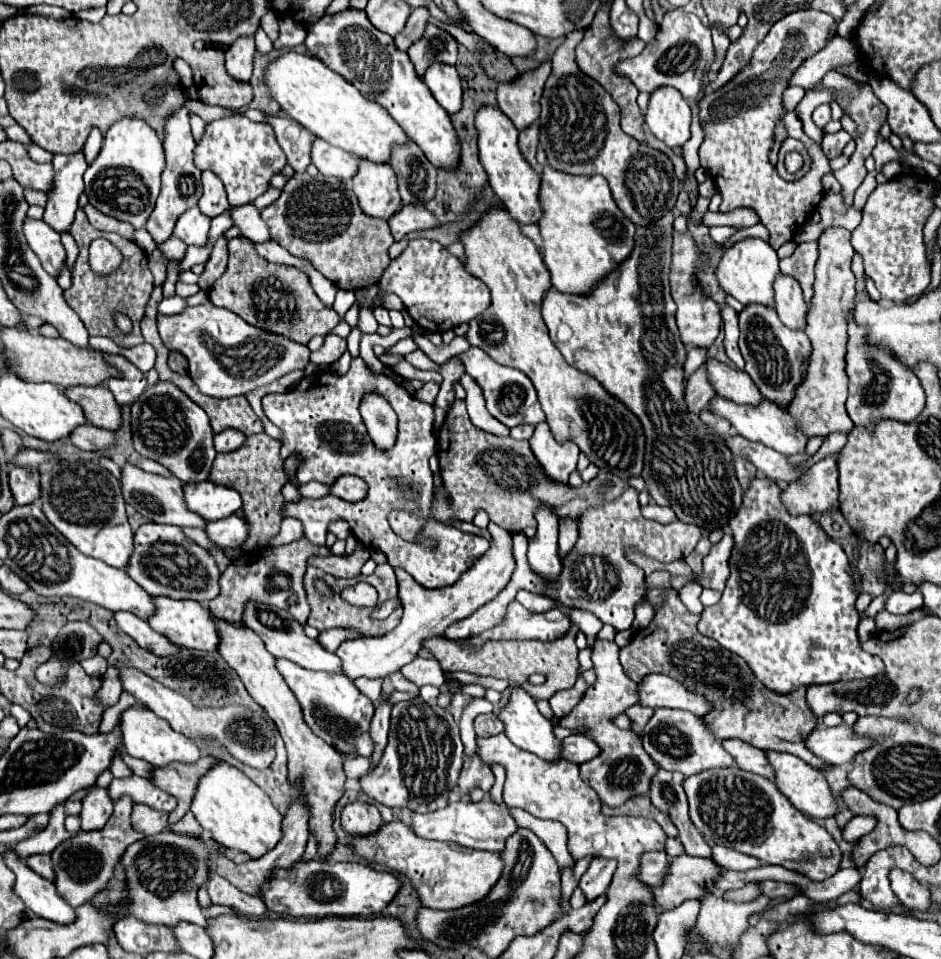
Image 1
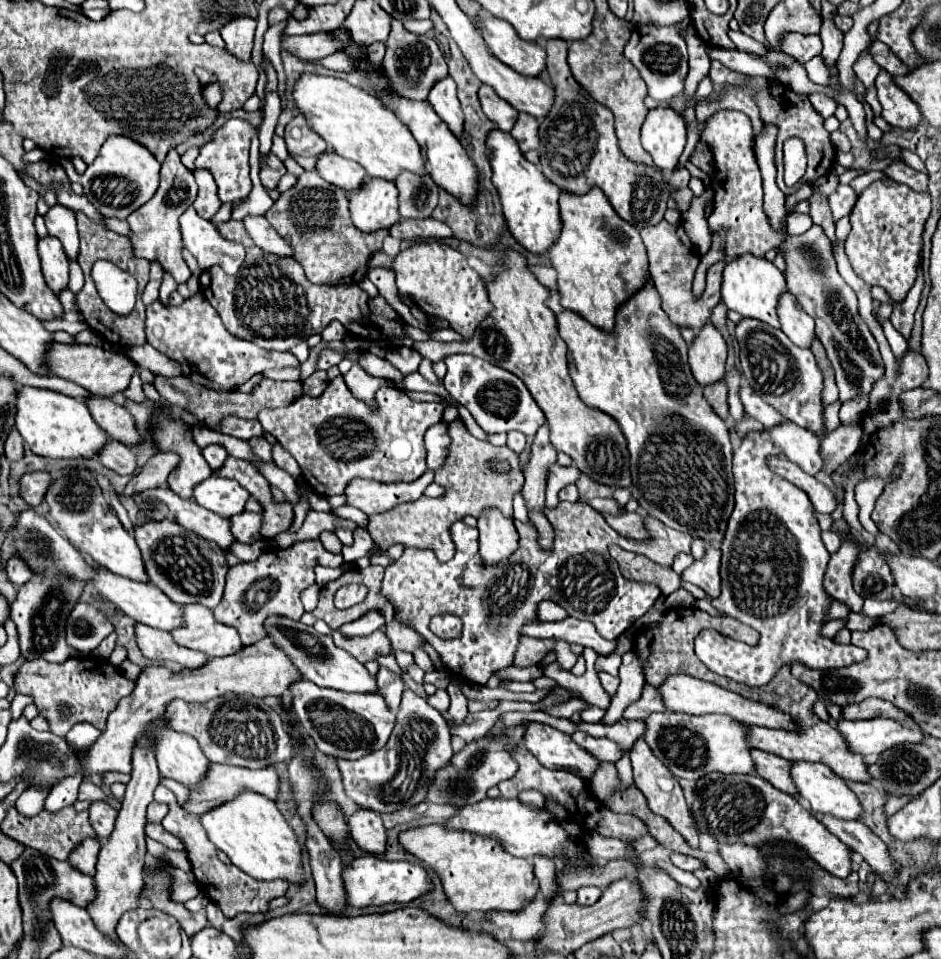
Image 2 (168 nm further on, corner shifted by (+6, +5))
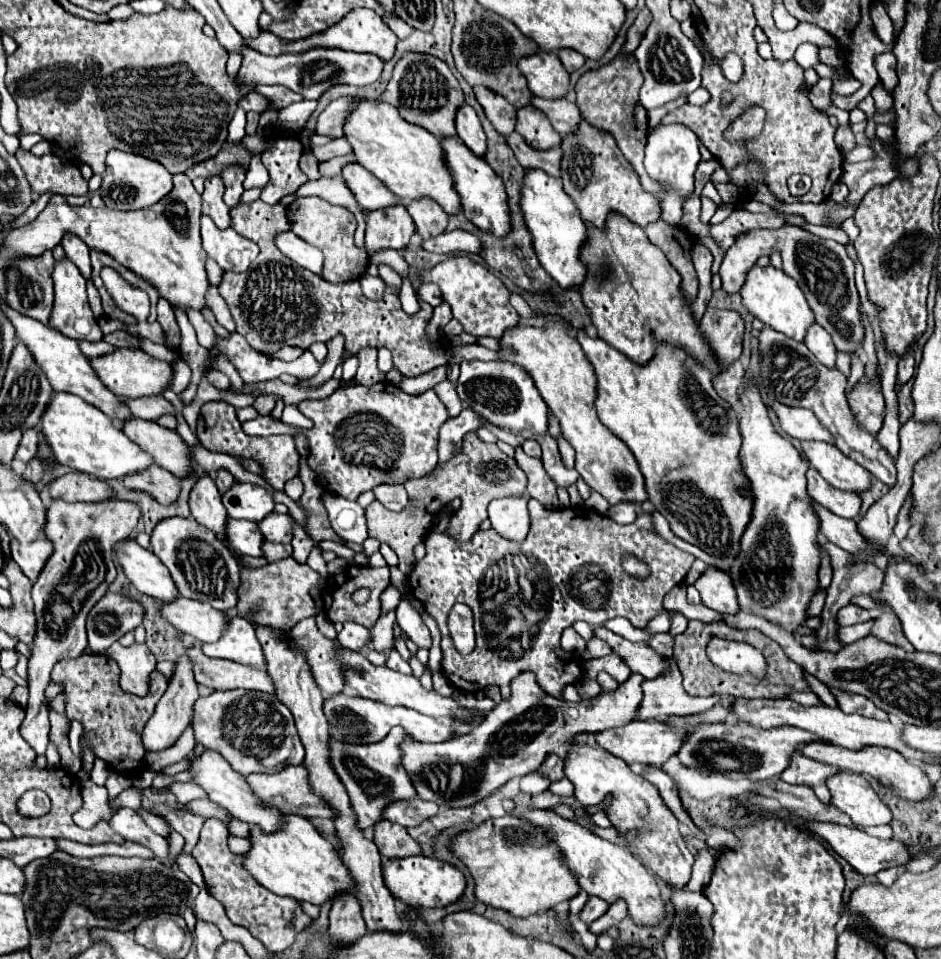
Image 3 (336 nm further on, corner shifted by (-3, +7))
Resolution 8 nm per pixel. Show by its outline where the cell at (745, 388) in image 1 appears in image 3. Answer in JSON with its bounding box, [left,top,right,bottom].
[773,403,835,445]

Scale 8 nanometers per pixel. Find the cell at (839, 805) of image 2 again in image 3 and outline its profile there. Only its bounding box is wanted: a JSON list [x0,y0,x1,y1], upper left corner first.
[829,773,891,827]

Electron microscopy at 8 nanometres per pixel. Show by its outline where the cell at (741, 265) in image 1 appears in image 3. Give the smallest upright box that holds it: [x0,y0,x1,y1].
[741,267,815,341]

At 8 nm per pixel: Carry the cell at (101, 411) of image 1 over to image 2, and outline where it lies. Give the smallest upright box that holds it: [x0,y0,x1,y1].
[86,395,142,447]

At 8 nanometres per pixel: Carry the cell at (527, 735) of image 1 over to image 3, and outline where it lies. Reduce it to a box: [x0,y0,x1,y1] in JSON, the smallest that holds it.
[565,743,695,889]

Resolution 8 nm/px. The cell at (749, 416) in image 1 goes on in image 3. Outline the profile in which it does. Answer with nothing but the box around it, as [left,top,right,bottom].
[803,443,871,493]

